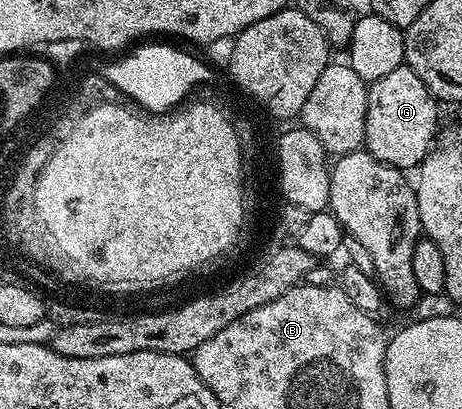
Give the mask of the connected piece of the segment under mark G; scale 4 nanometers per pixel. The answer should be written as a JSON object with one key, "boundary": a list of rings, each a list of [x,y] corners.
{"boundary":[[[406,65],[393,69],[393,73],[370,84],[367,96],[369,105],[363,138],[365,150],[390,167],[418,168],[424,157],[432,151],[441,127],[440,104],[435,96],[429,93],[421,77],[417,77],[417,73],[413,73],[413,69]]]}

